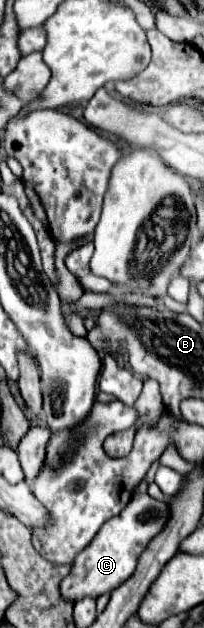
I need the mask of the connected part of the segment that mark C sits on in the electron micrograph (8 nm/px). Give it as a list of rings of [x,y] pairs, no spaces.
[[[135,492],[133,500],[127,504],[125,512],[121,512],[121,516],[117,516],[113,520],[107,520],[105,528],[101,528],[101,532],[97,532],[97,536],[91,540],[89,548],[85,548],[83,552],[79,552],[75,556],[71,572],[61,580],[61,586],[59,586],[61,596],[69,602],[77,602],[83,596],[97,598],[105,592],[115,590],[119,584],[123,584],[133,574],[139,554],[145,550],[149,540],[157,532],[161,532],[167,518],[169,518],[167,500],[159,502],[147,494]]]

